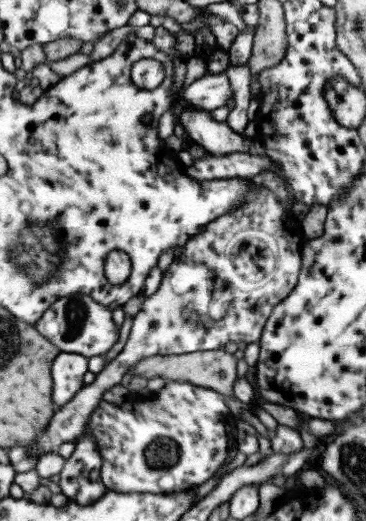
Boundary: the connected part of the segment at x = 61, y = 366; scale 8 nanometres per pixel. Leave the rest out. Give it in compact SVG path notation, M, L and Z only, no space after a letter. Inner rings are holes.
M59 352L51 364L55 379L55 407L58 410L82 388L83 374L88 372L87 358L78 353Z

